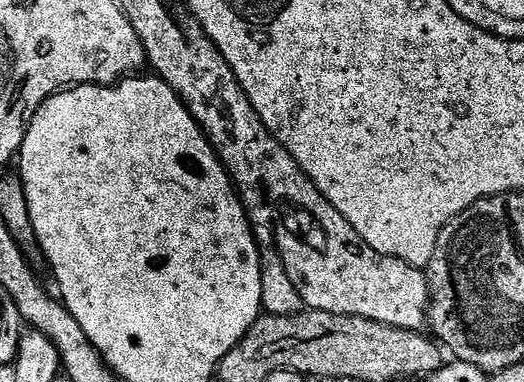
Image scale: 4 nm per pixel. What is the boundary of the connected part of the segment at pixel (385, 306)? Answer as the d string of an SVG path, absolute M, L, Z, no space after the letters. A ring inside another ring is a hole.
M189 19L189 22L184 22L183 30L191 51L191 63L195 67L198 94L203 95L206 101L216 102L221 106L221 110L225 112L225 117L229 121L235 143L243 149L243 155L247 155L251 171L261 182L269 205L275 207L277 250L283 259L283 267L287 269L287 279L291 279L291 283L295 285L295 291L299 291L302 302L309 309L371 319L393 328L420 330L423 325L423 310L426 310L429 305L429 280L425 278L424 272L414 269L412 265L403 263L399 259L375 251L361 240L360 235L351 227L351 223L347 223L343 215L339 215L339 211L331 207L329 200L313 186L311 179L298 167L293 156L267 131L255 107L251 107L247 95L237 82L235 71L231 71L231 67L223 59L223 55L212 39L205 36L204 29L197 24L196 20Z

